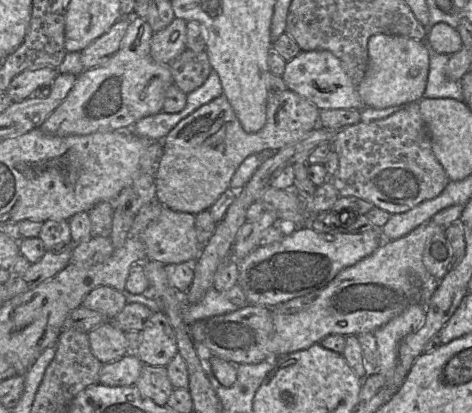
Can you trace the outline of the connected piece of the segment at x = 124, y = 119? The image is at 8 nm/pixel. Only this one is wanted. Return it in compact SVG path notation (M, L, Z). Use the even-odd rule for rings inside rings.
M130 17L118 51L106 63L79 74L64 101L40 129L58 137L88 135L129 129L140 119L162 112L165 91L173 78L169 66L156 62L150 55L153 34L148 22Z

